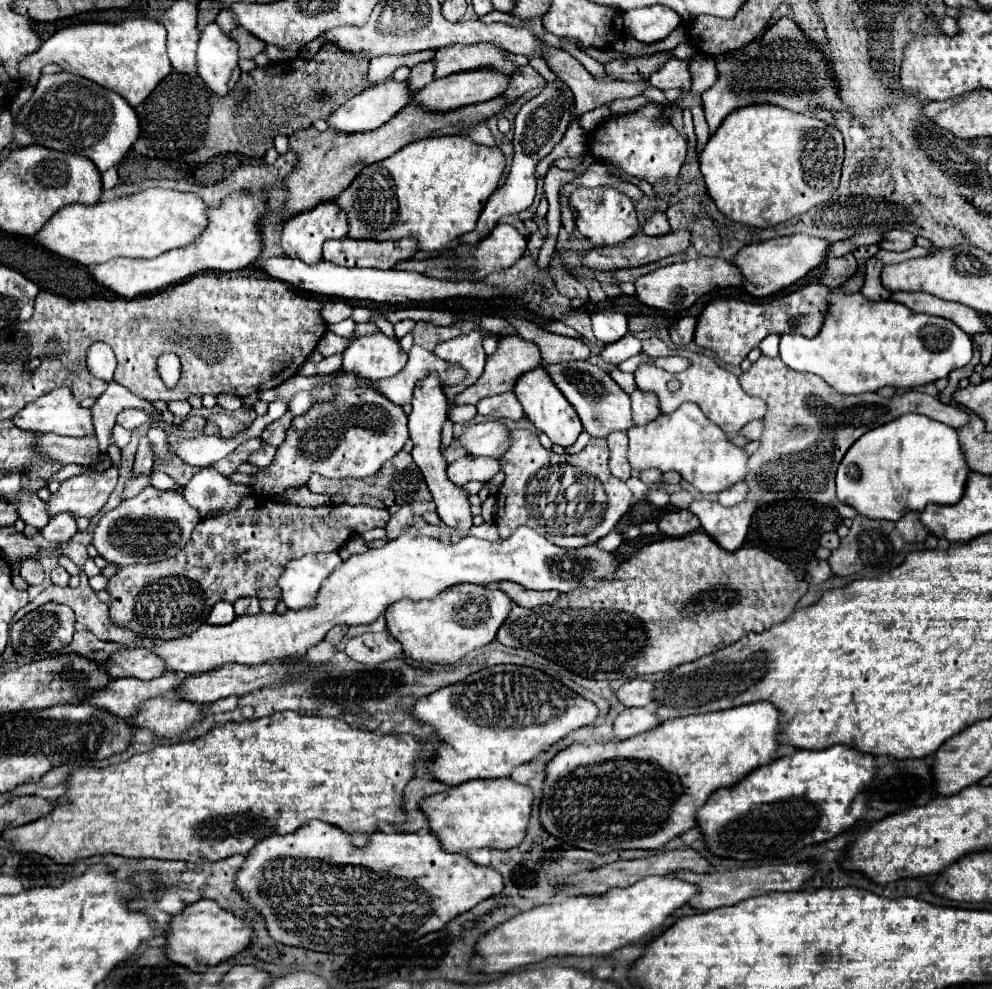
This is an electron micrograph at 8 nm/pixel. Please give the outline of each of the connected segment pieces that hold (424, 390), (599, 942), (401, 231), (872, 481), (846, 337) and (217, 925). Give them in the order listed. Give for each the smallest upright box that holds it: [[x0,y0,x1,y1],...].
[[409,375,473,535],[477,877,699,973],[335,137,505,251],[837,415,969,521],[781,293,973,395],[167,901,253,973]]

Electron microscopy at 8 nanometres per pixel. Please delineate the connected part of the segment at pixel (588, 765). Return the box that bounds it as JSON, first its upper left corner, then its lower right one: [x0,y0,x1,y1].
[541,701,781,853]

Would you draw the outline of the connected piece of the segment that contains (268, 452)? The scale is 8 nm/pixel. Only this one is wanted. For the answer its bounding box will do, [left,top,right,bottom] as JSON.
[249,445,275,467]

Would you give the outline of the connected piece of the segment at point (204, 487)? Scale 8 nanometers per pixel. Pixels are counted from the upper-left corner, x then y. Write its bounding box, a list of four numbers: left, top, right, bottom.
[183,467,249,517]

